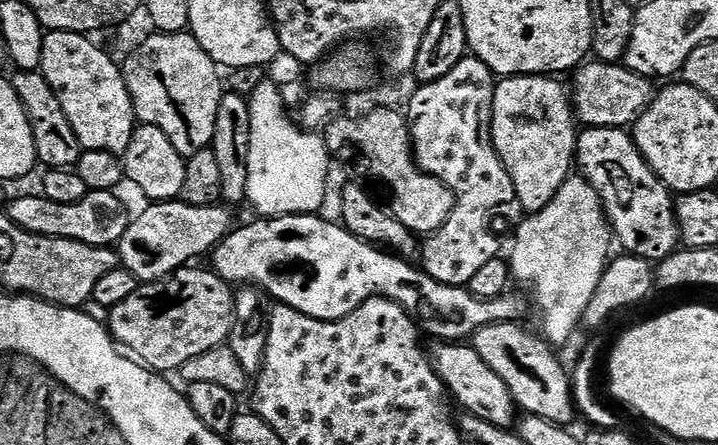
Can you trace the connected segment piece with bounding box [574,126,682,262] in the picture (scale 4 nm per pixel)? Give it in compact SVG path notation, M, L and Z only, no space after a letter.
M585 127L576 137L575 167L594 186L604 203L608 225L625 253L659 262L681 247L680 227L673 193L644 161L631 131L623 128Z

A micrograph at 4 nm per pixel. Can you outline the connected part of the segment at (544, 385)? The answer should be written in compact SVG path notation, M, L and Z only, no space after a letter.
M516 322L491 324L482 326L474 337L474 347L478 358L506 382L506 390L510 390L512 403L521 413L546 418L546 422L554 422L565 426L571 425L572 415L577 415L577 403L573 395L573 381L570 372L560 365L548 342L539 335L523 332Z

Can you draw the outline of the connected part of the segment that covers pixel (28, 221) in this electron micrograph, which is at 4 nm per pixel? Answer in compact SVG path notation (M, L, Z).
M115 191L90 192L82 202L50 202L43 194L20 196L6 208L8 217L22 230L30 234L42 234L50 238L70 238L86 242L95 248L111 248L119 245L122 234L126 234L130 223L128 208L116 197Z

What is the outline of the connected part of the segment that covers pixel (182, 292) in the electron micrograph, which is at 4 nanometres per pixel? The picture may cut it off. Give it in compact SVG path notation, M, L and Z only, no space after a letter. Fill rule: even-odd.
M185 266L176 272L171 272L168 276L162 277L160 280L141 283L138 290L134 290L134 294L130 294L130 298L126 298L126 302L118 302L118 306L110 309L106 327L112 334L112 339L116 341L121 349L127 350L139 363L143 364L145 368L151 368L157 374L175 373L186 362L190 362L190 358L198 358L202 354L206 354L210 350L227 345L228 335L232 329L232 315L236 309L236 302L234 299L233 289L225 282L222 277L217 276L215 272L209 270L207 267L196 268L200 266Z

